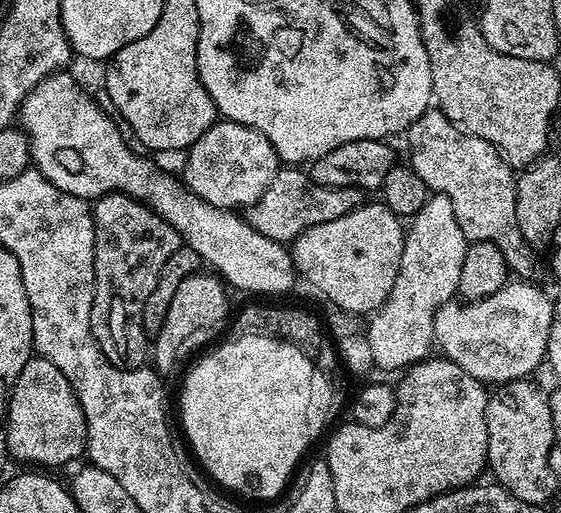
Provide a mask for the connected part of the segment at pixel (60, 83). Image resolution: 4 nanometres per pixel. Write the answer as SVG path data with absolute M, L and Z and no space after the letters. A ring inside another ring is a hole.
M61 70L46 76L20 103L18 124L28 135L28 149L32 152L31 163L46 179L54 182L54 186L66 190L66 194L74 194L89 202L95 202L100 197L107 196L109 192L123 192L125 196L132 196L141 204L145 204L154 214L158 214L167 224L174 226L183 247L194 250L194 254L198 254L201 261L213 273L219 274L225 285L233 289L236 287L240 292L261 292L264 295L261 297L264 298L275 297L272 296L275 292L291 290L292 283L298 280L298 273L292 264L291 251L281 241L266 238L266 234L258 234L258 230L254 230L247 219L235 211L210 206L210 202L202 202L202 198L198 198L190 189L185 188L183 179L176 177L175 180L174 177L167 176L162 169L156 168L154 161L147 160L152 158L132 152L133 145L131 143L128 145L124 141L125 133L121 125L111 115L108 117L84 93L83 86L70 73L71 71Z

